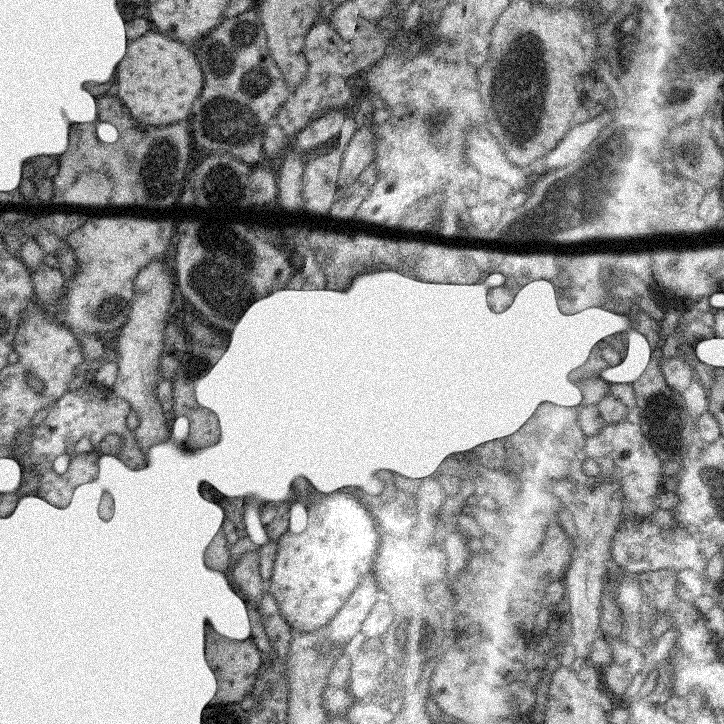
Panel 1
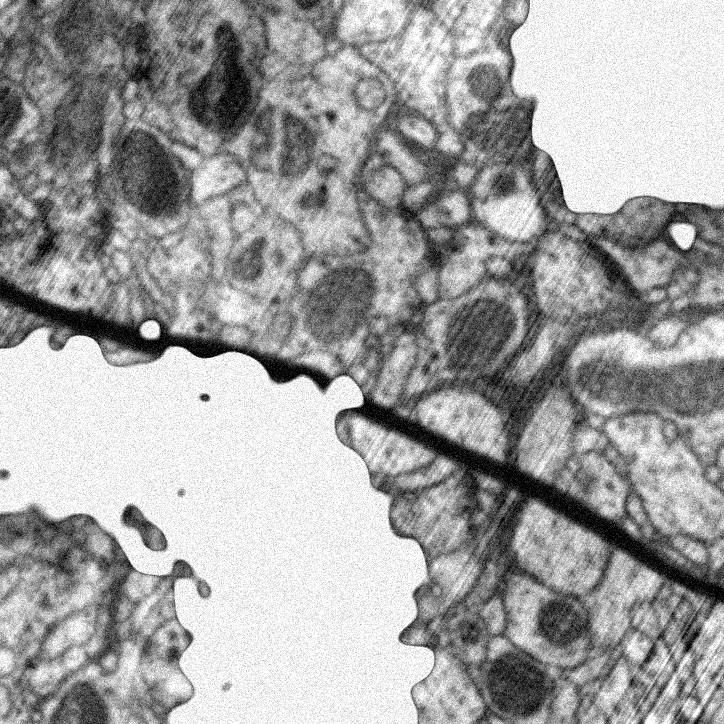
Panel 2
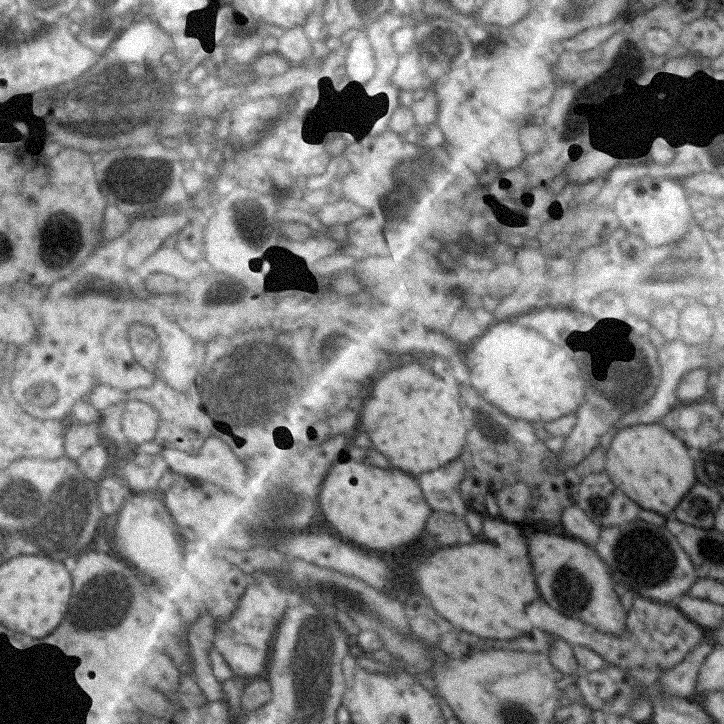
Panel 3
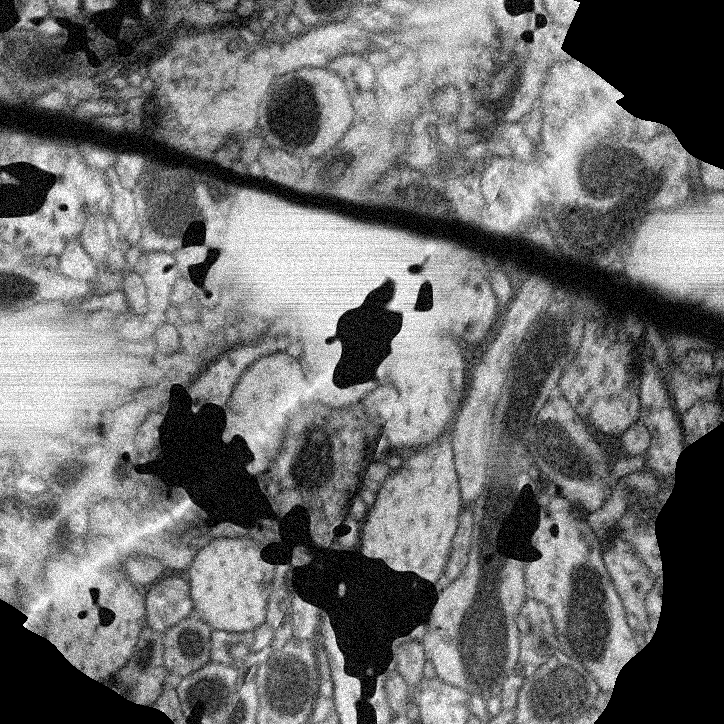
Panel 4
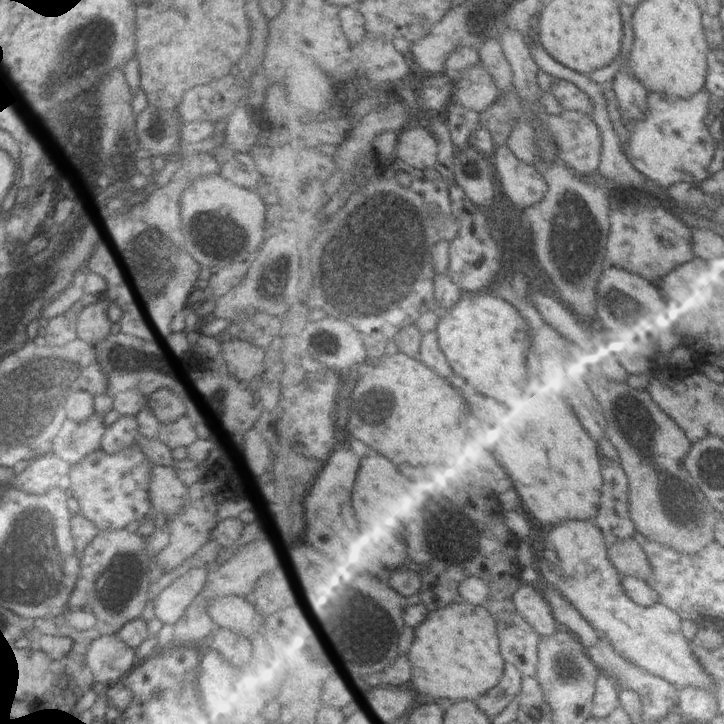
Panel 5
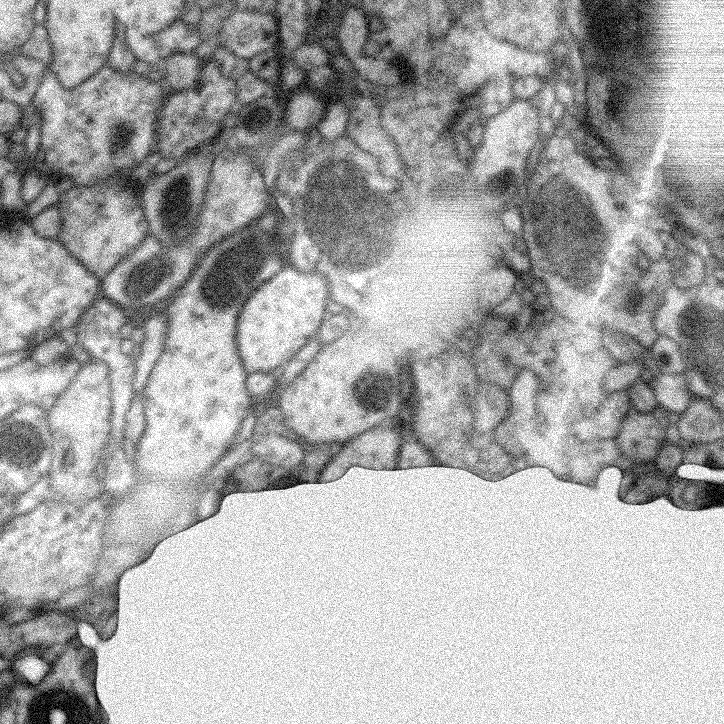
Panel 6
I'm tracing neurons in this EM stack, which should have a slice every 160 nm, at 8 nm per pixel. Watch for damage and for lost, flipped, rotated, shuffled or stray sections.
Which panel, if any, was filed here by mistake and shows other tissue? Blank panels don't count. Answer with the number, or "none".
none

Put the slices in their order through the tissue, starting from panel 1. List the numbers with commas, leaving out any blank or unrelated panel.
1, 2, 3, 4, 5, 6

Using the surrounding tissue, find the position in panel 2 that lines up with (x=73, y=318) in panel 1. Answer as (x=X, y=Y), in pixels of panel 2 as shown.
(x=625, y=386)

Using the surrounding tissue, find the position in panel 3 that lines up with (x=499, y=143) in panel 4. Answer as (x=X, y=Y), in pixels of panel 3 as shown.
(x=123, y=401)

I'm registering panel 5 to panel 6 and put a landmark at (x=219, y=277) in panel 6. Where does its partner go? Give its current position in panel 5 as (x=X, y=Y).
(x=530, y=289)

